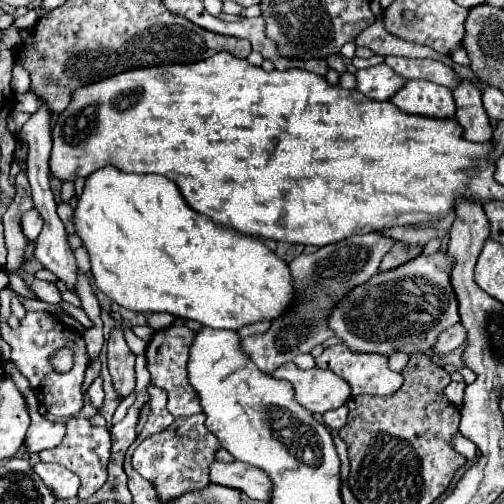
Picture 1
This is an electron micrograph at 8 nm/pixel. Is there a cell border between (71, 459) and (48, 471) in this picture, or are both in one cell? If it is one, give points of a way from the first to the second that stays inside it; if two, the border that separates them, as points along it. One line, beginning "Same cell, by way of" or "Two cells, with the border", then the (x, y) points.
Two cells, with the border (41, 462), (63, 465), (66, 469), (76, 473), (81, 479), (77, 498)

